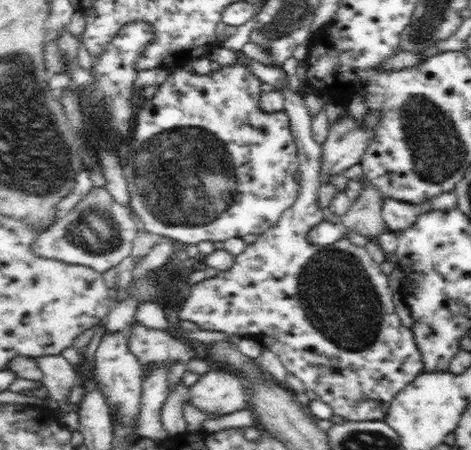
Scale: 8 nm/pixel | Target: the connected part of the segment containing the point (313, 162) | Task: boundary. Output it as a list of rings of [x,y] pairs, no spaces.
[[[288,87],[280,92],[285,97],[284,112],[290,119],[291,132],[298,148],[297,180],[300,192],[292,207],[280,216],[274,226],[258,235],[255,242],[247,244],[243,252],[235,256],[232,268],[188,288],[189,297],[181,306],[179,319],[195,322],[202,330],[261,338],[265,349],[278,356],[287,372],[301,380],[307,390],[318,394],[335,414],[354,422],[382,421],[394,395],[424,371],[423,357],[414,340],[414,333],[400,323],[392,300],[394,291],[388,285],[388,278],[370,257],[366,247],[350,243],[346,236],[326,247],[307,241],[308,231],[325,221],[324,209],[318,203],[322,186],[322,145],[314,141],[312,118],[305,107],[302,92],[292,92]]]

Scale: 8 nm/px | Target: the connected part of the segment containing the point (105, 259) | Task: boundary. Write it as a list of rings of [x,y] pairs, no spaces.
[[[92,186],[72,211],[63,214],[48,228],[40,231],[31,244],[31,251],[40,258],[81,264],[104,273],[118,266],[130,254],[132,240],[141,230],[140,220],[127,206],[116,202],[106,187]]]

